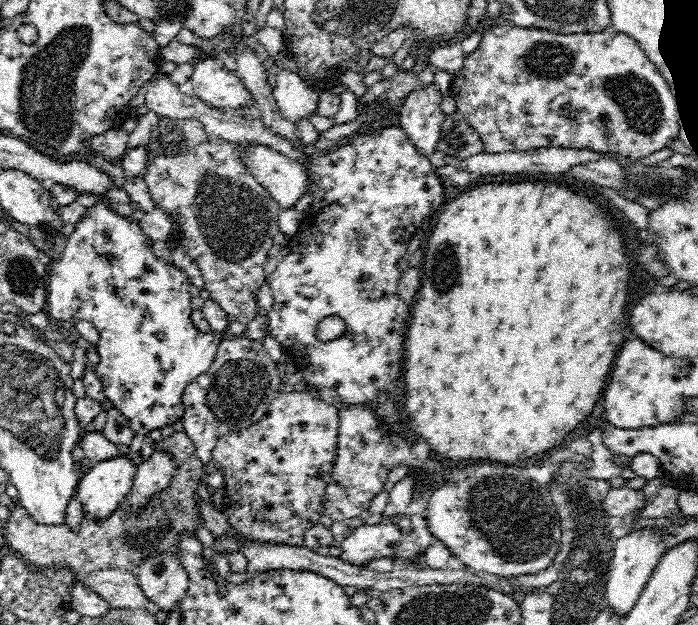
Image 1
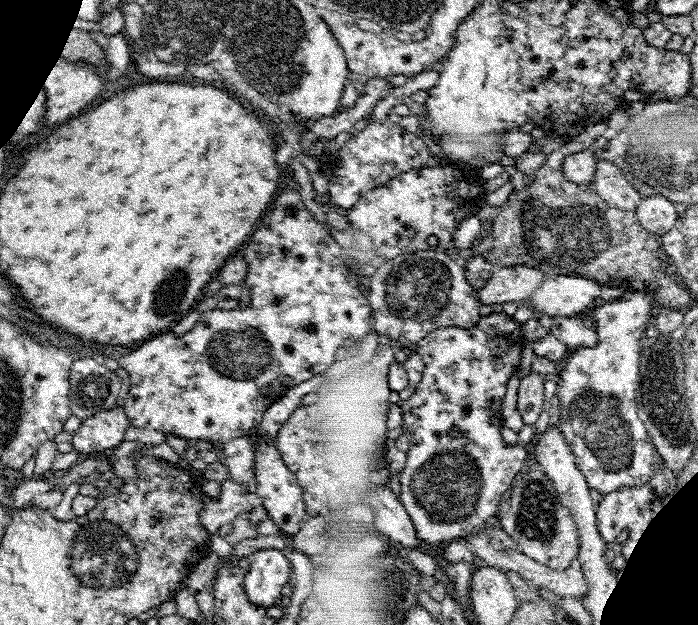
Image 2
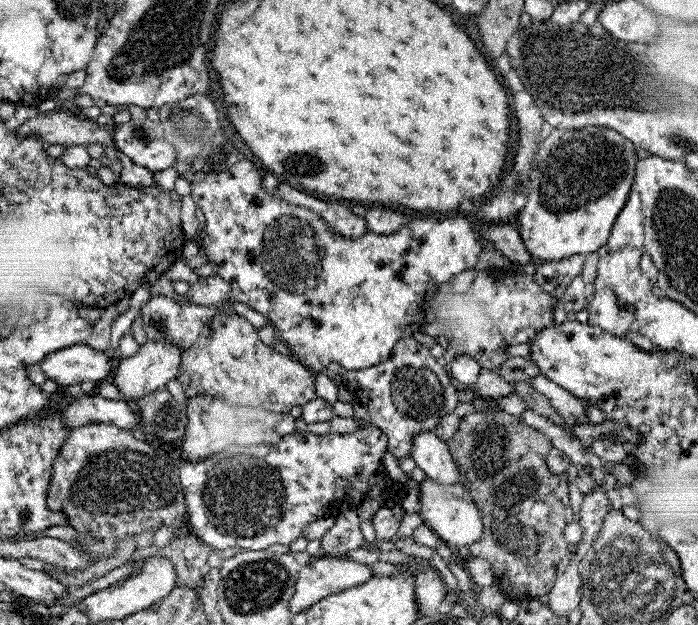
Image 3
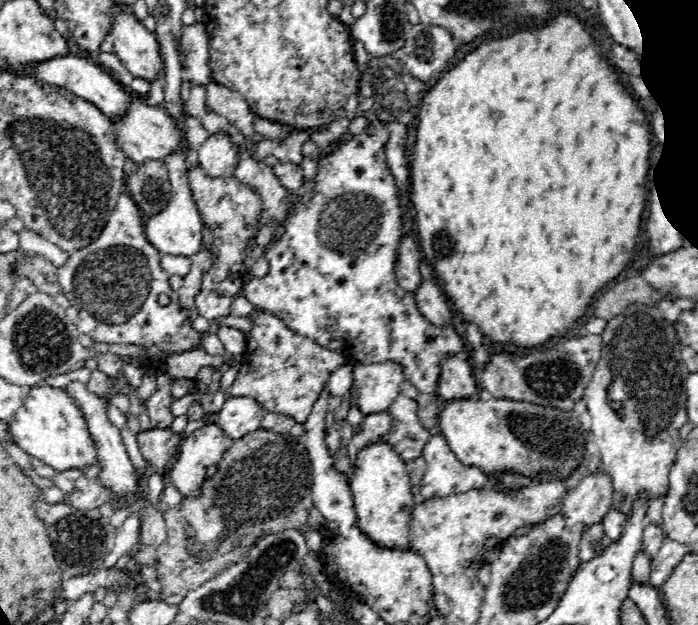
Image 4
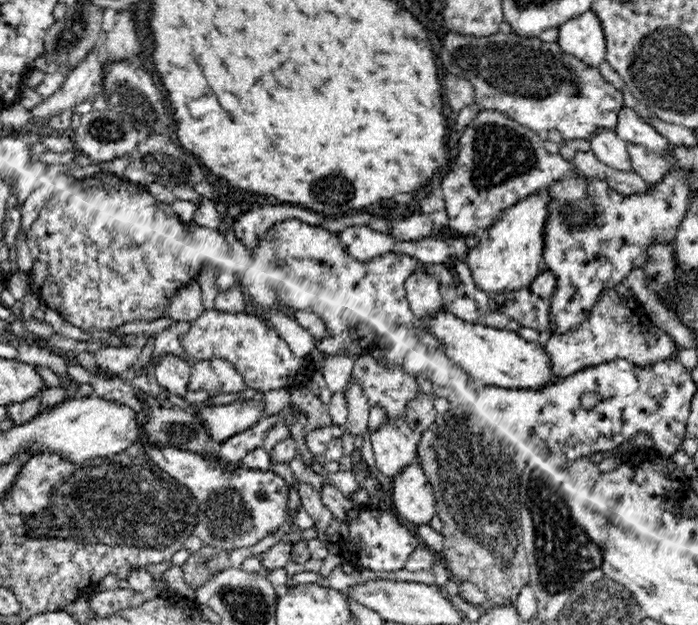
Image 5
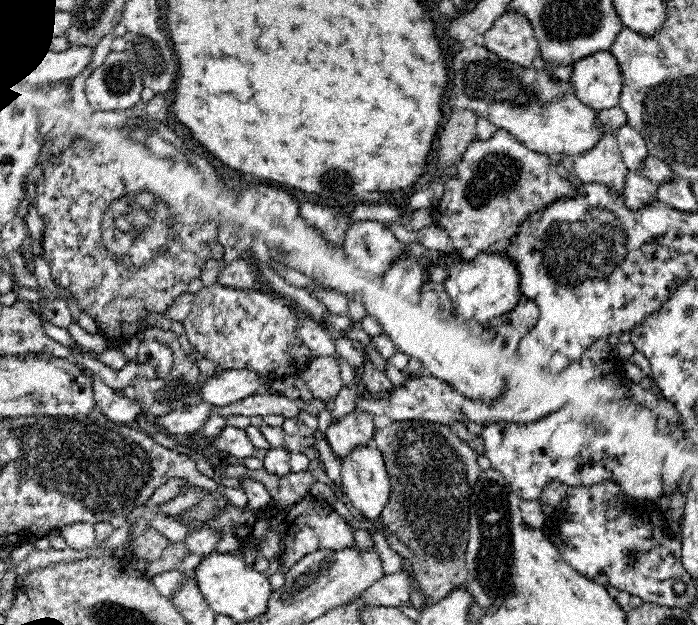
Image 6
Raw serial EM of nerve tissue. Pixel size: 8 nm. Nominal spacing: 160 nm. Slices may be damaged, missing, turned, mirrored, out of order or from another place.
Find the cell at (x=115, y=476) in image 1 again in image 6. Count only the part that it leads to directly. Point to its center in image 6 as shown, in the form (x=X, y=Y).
(x=365, y=479)

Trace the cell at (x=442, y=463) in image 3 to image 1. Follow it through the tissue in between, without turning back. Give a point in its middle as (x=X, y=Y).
(x=153, y=476)

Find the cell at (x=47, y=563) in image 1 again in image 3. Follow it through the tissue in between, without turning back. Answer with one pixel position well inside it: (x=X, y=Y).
(x=502, y=462)

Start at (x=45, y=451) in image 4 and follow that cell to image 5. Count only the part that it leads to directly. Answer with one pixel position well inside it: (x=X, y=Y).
(x=316, y=618)

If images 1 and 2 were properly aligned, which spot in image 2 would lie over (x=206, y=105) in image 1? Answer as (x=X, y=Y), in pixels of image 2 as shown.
(x=287, y=543)

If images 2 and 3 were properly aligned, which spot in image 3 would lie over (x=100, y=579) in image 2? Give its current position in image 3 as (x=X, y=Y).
(x=32, y=209)

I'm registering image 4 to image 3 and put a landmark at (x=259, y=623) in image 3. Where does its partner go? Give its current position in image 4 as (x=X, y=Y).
(x=7, y=357)

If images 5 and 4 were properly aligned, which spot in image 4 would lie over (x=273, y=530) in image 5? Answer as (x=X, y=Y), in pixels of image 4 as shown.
(x=117, y=329)

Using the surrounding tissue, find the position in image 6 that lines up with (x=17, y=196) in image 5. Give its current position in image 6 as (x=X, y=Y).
(x=28, y=138)

